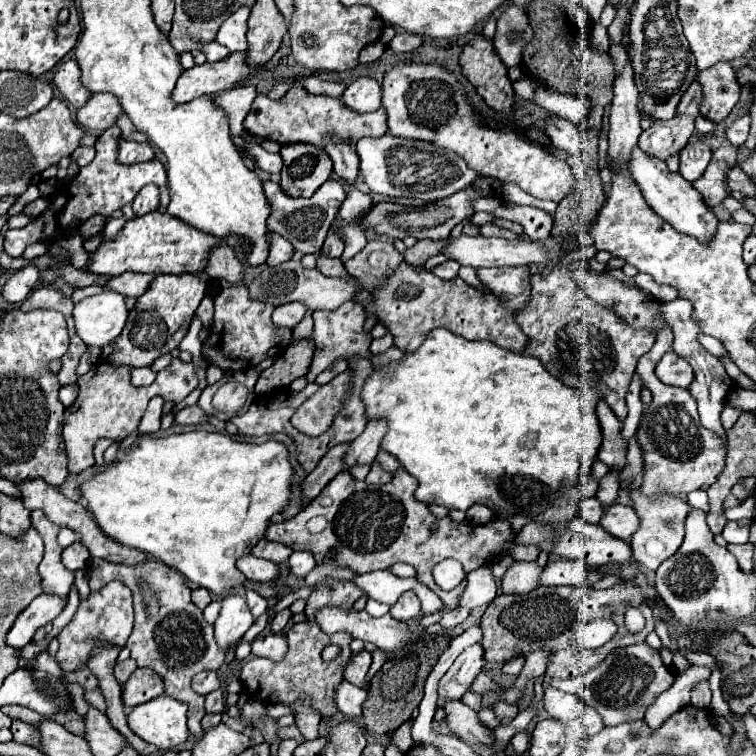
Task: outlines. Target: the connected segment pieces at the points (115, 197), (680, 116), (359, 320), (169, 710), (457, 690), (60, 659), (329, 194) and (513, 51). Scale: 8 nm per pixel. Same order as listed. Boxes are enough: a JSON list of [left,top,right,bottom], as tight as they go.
[[4,126,168,256],[638,82,702,160],[312,302,370,376],[128,696,188,750],[436,644,484,708],[56,582,134,672],[264,180,346,254],[494,4,532,68]]

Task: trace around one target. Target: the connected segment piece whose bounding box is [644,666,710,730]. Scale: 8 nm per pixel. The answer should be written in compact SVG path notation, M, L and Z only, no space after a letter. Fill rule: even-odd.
M692 666L688 672L684 674L678 674L676 676L676 682L666 690L662 692L656 702L646 710L644 714L644 722L656 730L664 724L664 720L668 720L674 712L682 710L688 706L690 702L690 690L692 686L698 682L698 680L704 680L710 676L710 670L708 668L702 668L702 666Z

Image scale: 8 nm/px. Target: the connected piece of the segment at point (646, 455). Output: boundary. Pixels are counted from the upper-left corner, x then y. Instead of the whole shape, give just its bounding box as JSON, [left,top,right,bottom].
[636,328,726,496]

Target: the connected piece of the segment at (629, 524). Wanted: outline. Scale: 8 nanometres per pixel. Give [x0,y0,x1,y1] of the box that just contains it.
[600,504,638,544]

